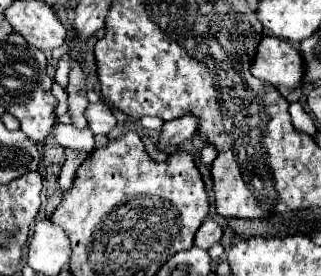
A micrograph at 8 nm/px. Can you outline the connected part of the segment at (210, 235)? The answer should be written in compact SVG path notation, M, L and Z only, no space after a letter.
M207 219L207 221L199 227L199 231L195 233L195 245L197 245L199 249L209 249L211 245L219 243L221 237L223 237L223 229L221 229L215 221Z

